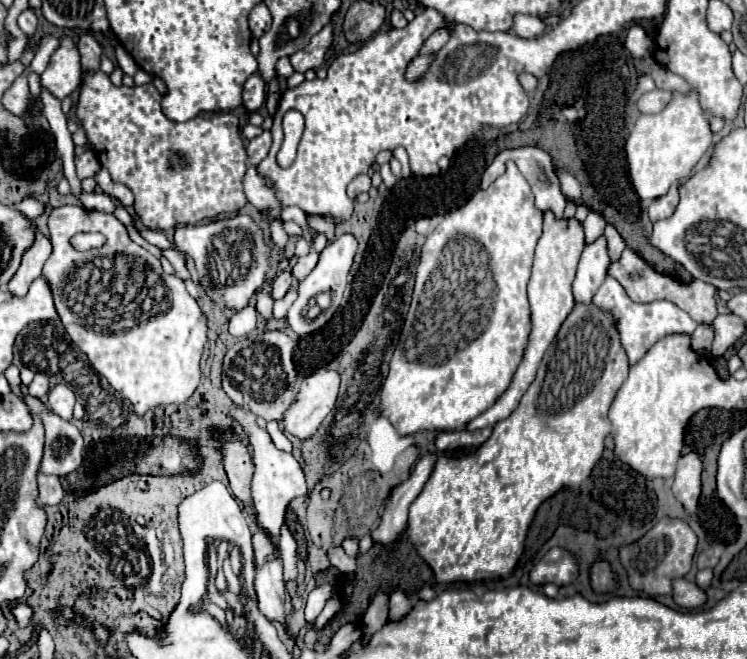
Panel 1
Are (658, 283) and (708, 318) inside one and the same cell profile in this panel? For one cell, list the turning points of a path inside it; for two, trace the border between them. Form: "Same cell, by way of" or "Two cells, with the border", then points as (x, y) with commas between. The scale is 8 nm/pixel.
Same cell, by way of (670, 283)

